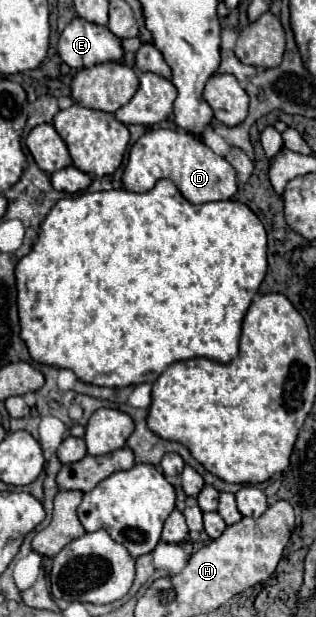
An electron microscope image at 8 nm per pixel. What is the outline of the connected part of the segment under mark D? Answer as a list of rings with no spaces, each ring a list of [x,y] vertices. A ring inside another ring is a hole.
[[[149,130],[131,146],[129,162],[123,170],[125,190],[143,194],[149,192],[161,178],[169,178],[193,204],[229,200],[237,192],[237,176],[233,166],[185,130]]]

